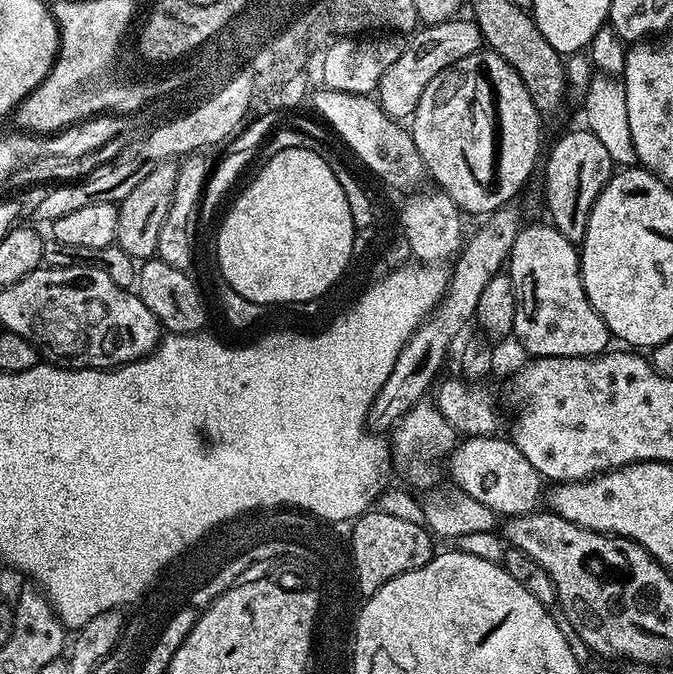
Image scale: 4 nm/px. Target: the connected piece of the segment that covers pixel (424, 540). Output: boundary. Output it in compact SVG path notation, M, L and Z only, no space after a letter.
M368 510L355 517L351 527L351 567L357 576L357 589L365 597L373 596L378 589L386 586L386 582L390 582L390 578L398 578L398 574L426 566L434 555L434 536L424 524L415 524L381 510Z

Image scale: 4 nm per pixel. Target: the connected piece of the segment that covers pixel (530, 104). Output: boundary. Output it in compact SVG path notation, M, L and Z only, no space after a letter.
M481 50L476 53L470 54L469 57L462 58L456 64L449 65L448 68L442 70L428 86L423 90L421 100L417 104L416 111L412 113L410 117L410 131L414 138L414 146L418 146L418 154L422 154L424 159L424 167L427 175L432 176L437 180L439 187L445 194L451 198L453 204L457 204L465 213L468 212L481 212L481 214L487 214L498 210L503 204L511 204L517 199L516 195L520 192L520 187L528 180L528 175L532 171L537 171L538 161L540 156L540 128L539 124L542 121L542 115L539 110L534 106L534 102L530 98L530 94L527 93L527 88L522 82L522 78L519 74L500 57L496 52L491 50Z

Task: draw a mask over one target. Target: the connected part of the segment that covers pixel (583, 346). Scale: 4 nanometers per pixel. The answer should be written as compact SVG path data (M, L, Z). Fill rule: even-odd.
M551 223L521 227L508 255L506 273L516 291L514 339L529 352L529 357L599 356L609 347L606 322L586 298L577 245L571 244Z

